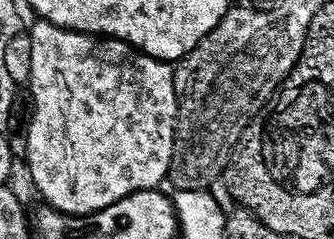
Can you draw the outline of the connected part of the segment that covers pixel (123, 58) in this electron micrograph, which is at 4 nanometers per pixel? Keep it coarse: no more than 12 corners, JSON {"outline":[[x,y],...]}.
{"outline":[[34,19],[25,135],[46,205],[169,175],[174,69]]}

